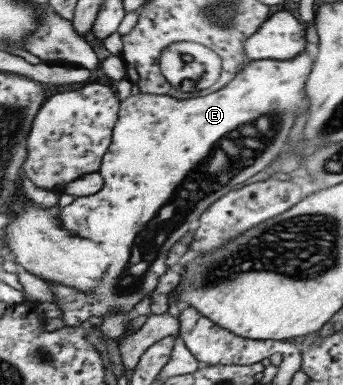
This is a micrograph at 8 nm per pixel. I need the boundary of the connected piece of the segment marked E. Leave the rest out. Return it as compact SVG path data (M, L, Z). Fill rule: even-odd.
M304 50L292 60L254 61L242 68L228 86L212 94L176 99L140 92L129 95L121 102L111 148L105 154L99 170L105 178L104 188L92 197L78 197L72 204L62 208L63 225L68 230L75 230L75 236L92 240L110 264L103 282L93 292L82 292L59 282L45 280L63 312L64 327L82 327L82 322L88 318L104 318L114 311L134 312L135 306L146 295L152 296L160 277L169 269L166 260L172 244L196 230L200 226L200 216L218 198L232 193L236 184L242 185L248 178L266 170L280 156L296 124L296 114L310 112L306 83L314 69L314 62L310 52Z

